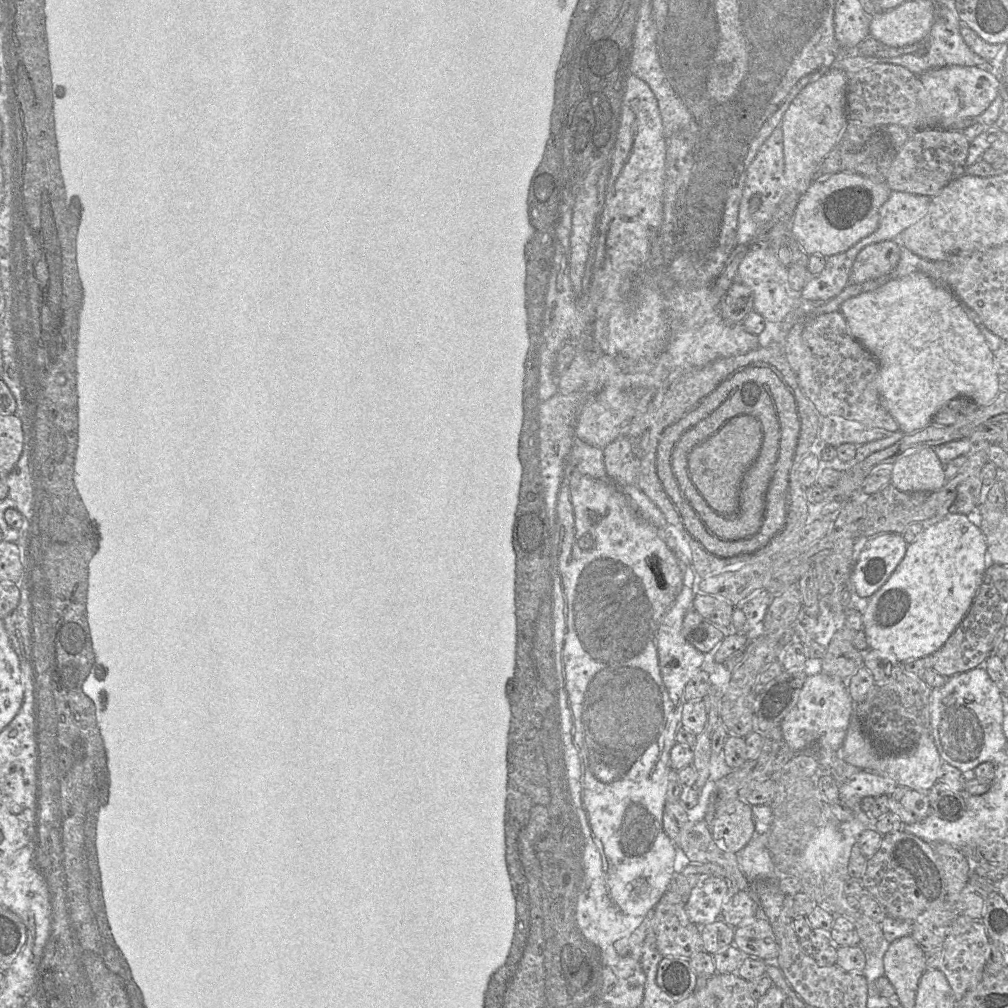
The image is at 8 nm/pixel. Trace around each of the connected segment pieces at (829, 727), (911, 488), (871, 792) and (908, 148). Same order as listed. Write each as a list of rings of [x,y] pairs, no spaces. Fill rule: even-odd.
[[[807,667],[808,676],[801,689],[795,707],[780,724],[782,736],[788,746],[795,751],[826,749],[840,751],[849,723],[854,715],[854,702],[846,682],[831,677],[821,671]]]
[[[910,448],[894,463],[891,483],[903,492],[938,491],[947,481],[944,466],[934,448]]]
[[[860,770],[839,784],[839,799],[853,811],[855,818],[865,828],[874,829],[876,819],[861,809],[861,800],[867,796],[875,798],[881,795],[889,796],[896,786],[893,779],[867,770]]]
[[[941,128],[910,131],[905,144],[893,158],[885,183],[891,191],[933,197],[949,182],[963,174],[969,144],[962,131]]]

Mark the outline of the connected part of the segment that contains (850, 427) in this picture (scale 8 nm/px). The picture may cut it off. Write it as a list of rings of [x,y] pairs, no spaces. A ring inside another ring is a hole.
[[[829,415],[823,416],[819,420],[819,433],[817,444],[830,445],[835,448],[845,443],[852,443],[858,446],[874,440],[882,439],[892,433],[893,432],[890,432],[883,428],[868,427],[857,421],[847,420],[841,416]]]

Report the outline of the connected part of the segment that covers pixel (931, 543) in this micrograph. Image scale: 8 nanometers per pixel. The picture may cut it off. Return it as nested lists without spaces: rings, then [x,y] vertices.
[[[958,513],[948,514],[941,518],[938,522],[925,527],[924,530],[916,537],[916,539],[908,544],[904,558],[894,570],[887,582],[870,597],[868,605],[862,614],[869,649],[890,656],[900,663],[903,663],[906,660],[927,657],[939,650],[967,614],[986,569],[993,564],[988,560],[987,548],[986,537],[978,526],[977,522],[973,520],[972,515]]]

